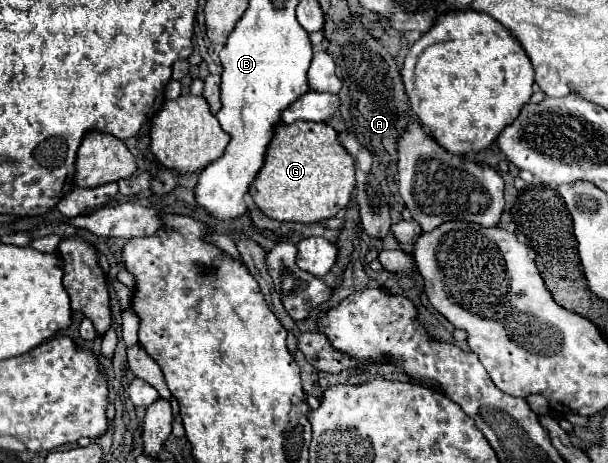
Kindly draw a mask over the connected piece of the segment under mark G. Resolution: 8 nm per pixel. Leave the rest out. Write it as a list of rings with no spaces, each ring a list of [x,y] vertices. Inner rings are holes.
[[[294,122],[290,126],[278,124],[278,136],[274,136],[274,144],[270,144],[270,152],[266,152],[266,164],[258,174],[256,184],[250,186],[250,196],[254,204],[268,216],[280,222],[302,222],[302,224],[318,224],[328,218],[334,218],[352,198],[356,188],[354,180],[354,158],[338,140],[338,132],[328,124],[318,122]]]

